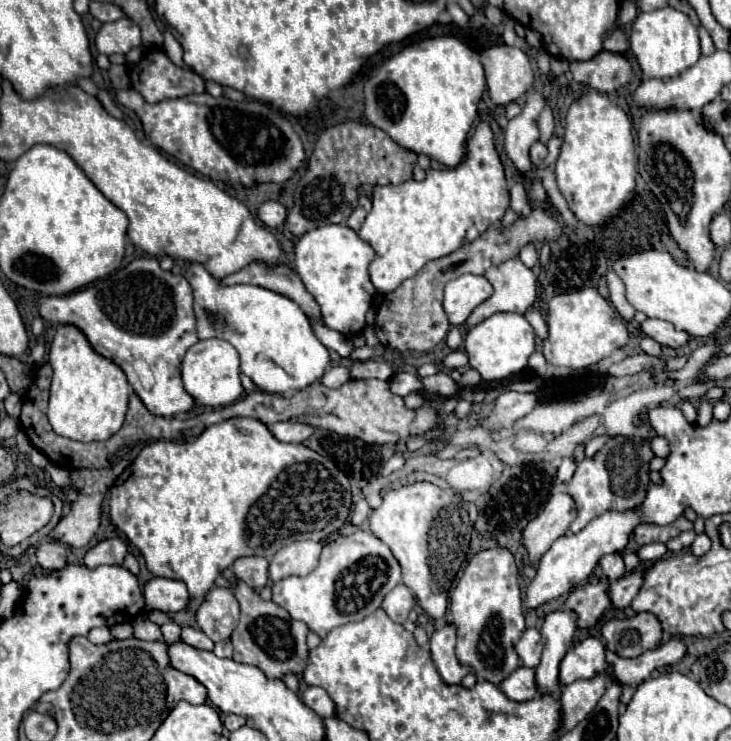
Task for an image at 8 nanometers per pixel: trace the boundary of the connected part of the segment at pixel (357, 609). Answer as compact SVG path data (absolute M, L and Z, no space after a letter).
M370 532L340 536L322 548L320 564L308 576L288 576L272 584L272 600L282 606L290 618L308 624L312 632L326 638L334 628L348 622L360 622L374 614L384 596L400 582L400 564L390 548Z

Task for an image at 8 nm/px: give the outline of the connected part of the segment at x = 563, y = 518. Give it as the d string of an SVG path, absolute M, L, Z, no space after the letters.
M564 492L552 494L542 514L524 528L524 546L528 550L528 562L536 564L538 556L542 556L542 552L546 552L556 538L566 534L574 518L574 500Z

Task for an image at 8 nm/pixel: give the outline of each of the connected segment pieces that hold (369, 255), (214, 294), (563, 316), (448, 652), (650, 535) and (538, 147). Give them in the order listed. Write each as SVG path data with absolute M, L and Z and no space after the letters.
M328 224L310 230L296 244L296 272L302 278L306 290L318 302L322 320L328 328L346 336L350 334L350 328L352 336L358 336L364 330L364 316L370 310L372 298L376 294L368 274L368 266L374 256L376 252L372 246L346 224Z
M190 264L186 270L186 280L190 282L194 290L194 314L196 314L196 330L198 338L220 338L230 342L238 354L240 354L240 370L254 380L254 384L270 394L282 394L286 390L302 390L310 386L312 382L320 380L330 364L330 356L326 346L314 336L308 316L302 312L302 308L290 300L288 296L282 296L278 292L252 286L252 284L234 284L234 286L222 286L218 278L214 278L204 264Z
M584 288L554 296L548 310L548 338L544 340L542 354L552 366L560 368L588 368L602 358L608 358L614 350L624 348L628 342L628 330L620 320L616 308L606 302L596 288Z
M446 624L442 630L436 630L430 636L430 652L432 660L438 666L438 672L446 684L460 684L462 678L470 672L456 658L456 628L454 624Z
M682 516L682 518L678 518L678 522L672 522L668 526L646 524L646 534L634 534L634 538L638 544L652 544L652 542L666 544L670 538L676 538L680 532L686 532L690 528L692 528L692 522Z
M536 142L536 144L530 148L530 158L532 158L532 164L534 164L534 166L538 166L538 164L540 164L540 162L546 158L546 154L548 154L546 144Z

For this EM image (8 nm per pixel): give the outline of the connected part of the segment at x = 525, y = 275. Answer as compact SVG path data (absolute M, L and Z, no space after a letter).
M518 256L504 260L502 264L490 266L484 272L486 280L492 284L494 292L484 300L466 320L468 326L476 326L496 312L516 312L524 314L536 300L536 276L522 264Z

